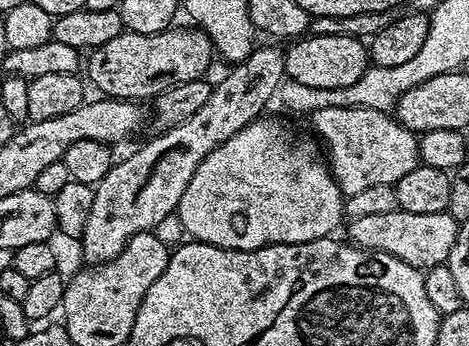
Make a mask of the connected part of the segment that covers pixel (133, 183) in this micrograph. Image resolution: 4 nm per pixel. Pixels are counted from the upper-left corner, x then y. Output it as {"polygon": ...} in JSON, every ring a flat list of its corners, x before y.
{"polygon":[[262,46,255,47,246,61,231,67,224,80,213,85,209,99,198,112,183,124,159,133,124,160,113,163,110,172,96,184,94,205,80,237,87,263,108,262,134,235,154,230,166,216,175,213,198,164,218,144,261,117,286,78,285,51]]}

